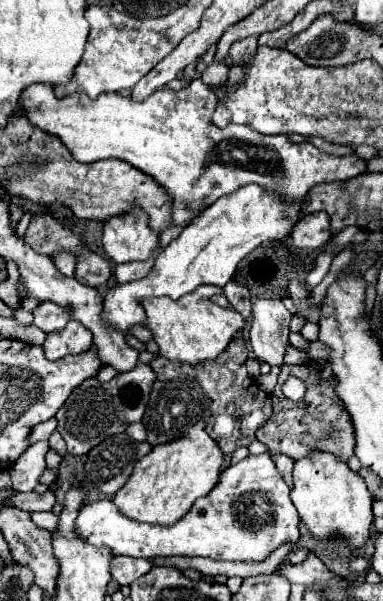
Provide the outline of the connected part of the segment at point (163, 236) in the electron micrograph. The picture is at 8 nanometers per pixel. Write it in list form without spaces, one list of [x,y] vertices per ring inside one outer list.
[[[194,79],[188,87],[180,91],[172,91],[168,87],[156,89],[148,99],[144,101],[134,101],[130,97],[124,97],[120,93],[102,93],[98,99],[88,99],[84,93],[74,93],[68,97],[58,99],[52,91],[52,85],[48,83],[34,83],[24,89],[20,97],[20,111],[32,125],[42,129],[48,135],[58,137],[72,157],[82,163],[94,163],[100,159],[122,159],[148,177],[152,177],[170,197],[172,197],[172,223],[168,229],[164,229],[158,237],[158,247],[154,249],[152,257],[146,261],[132,261],[132,263],[122,263],[116,267],[116,281],[118,283],[128,283],[136,279],[144,279],[152,267],[156,257],[168,247],[170,241],[174,241],[182,229],[192,223],[192,219],[212,205],[218,197],[228,195],[238,191],[242,185],[248,183],[258,183],[264,185],[272,193],[280,193],[284,201],[300,199],[304,197],[314,185],[326,183],[326,181],[346,181],[352,177],[358,177],[366,173],[366,159],[360,159],[356,153],[344,155],[344,157],[334,157],[318,151],[312,143],[292,143],[286,135],[262,135],[254,133],[246,125],[228,125],[226,129],[220,129],[212,125],[212,113],[216,109],[216,95],[214,91],[202,83],[202,79]]]

